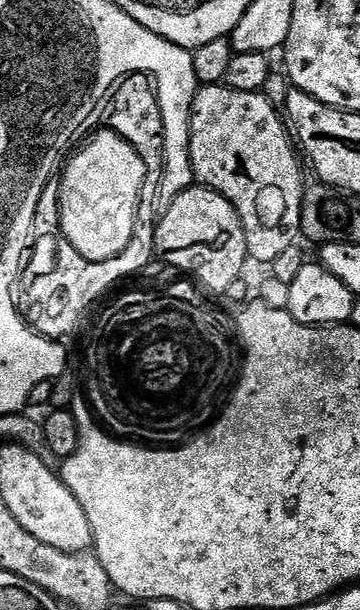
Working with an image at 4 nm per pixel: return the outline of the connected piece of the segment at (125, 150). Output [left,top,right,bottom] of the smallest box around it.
[57,129,148,262]

